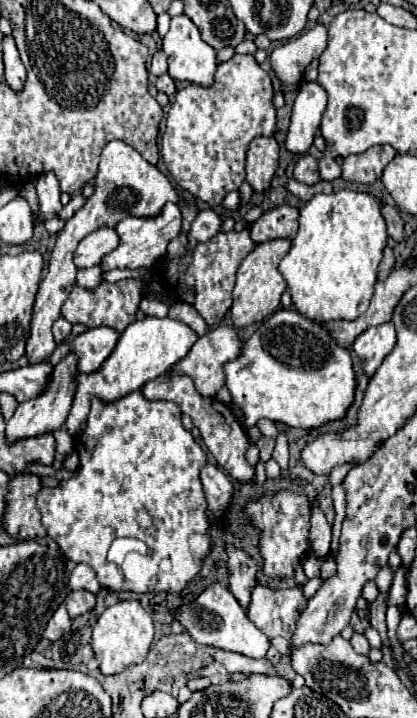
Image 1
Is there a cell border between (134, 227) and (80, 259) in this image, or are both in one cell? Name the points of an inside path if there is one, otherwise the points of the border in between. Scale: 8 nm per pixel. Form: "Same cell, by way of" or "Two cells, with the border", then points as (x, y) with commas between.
Two cells, with the border (101, 265), (103, 258), (106, 255), (112, 254), (113, 250), (120, 246), (120, 238), (116, 227)

